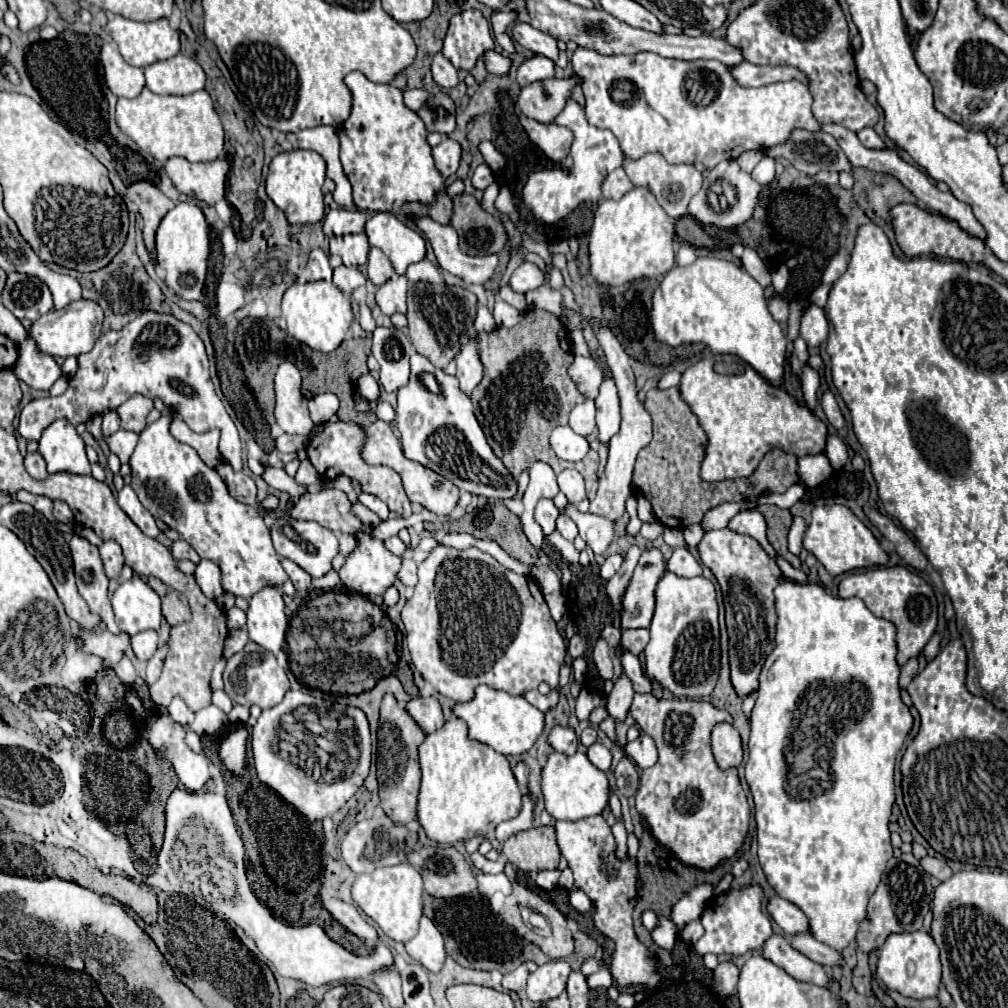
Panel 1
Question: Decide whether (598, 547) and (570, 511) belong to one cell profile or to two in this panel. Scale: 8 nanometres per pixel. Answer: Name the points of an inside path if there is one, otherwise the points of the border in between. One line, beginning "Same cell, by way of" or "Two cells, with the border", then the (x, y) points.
Same cell, by way of (603, 533), (594, 521)

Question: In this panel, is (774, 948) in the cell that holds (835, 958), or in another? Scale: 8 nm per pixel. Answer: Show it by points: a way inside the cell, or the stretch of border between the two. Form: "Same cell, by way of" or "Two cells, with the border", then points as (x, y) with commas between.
Two cells, with the border (787, 937), (792, 948), (801, 952), (810, 960), (829, 969)

